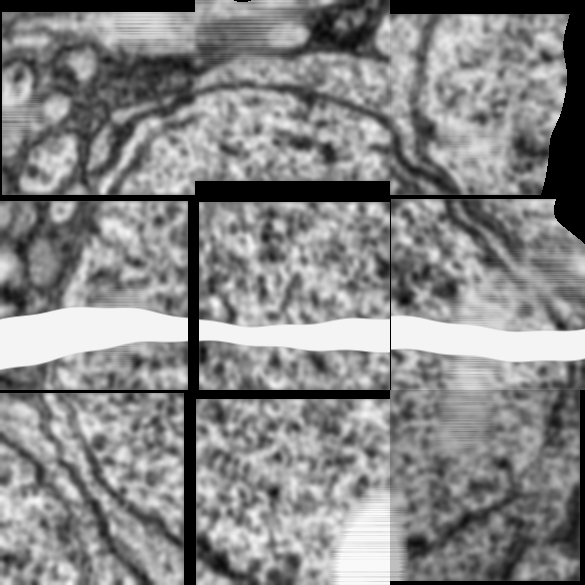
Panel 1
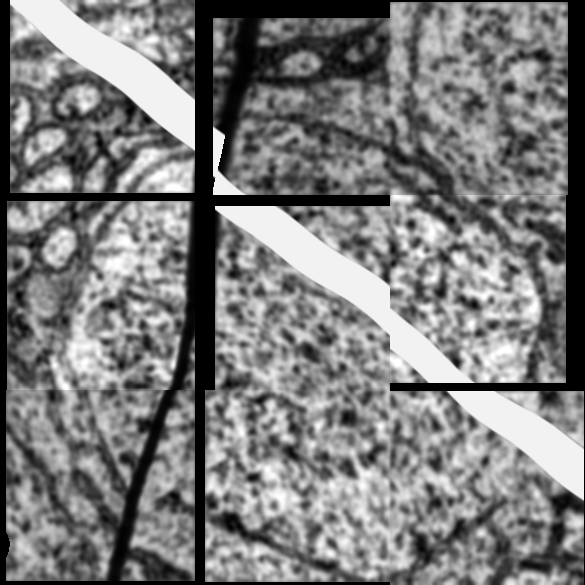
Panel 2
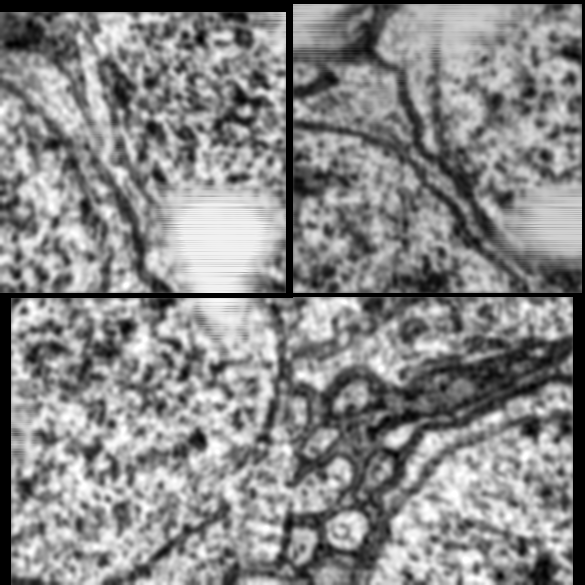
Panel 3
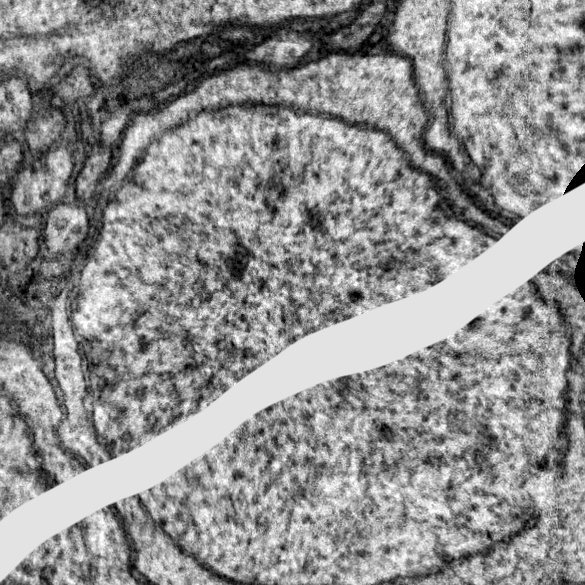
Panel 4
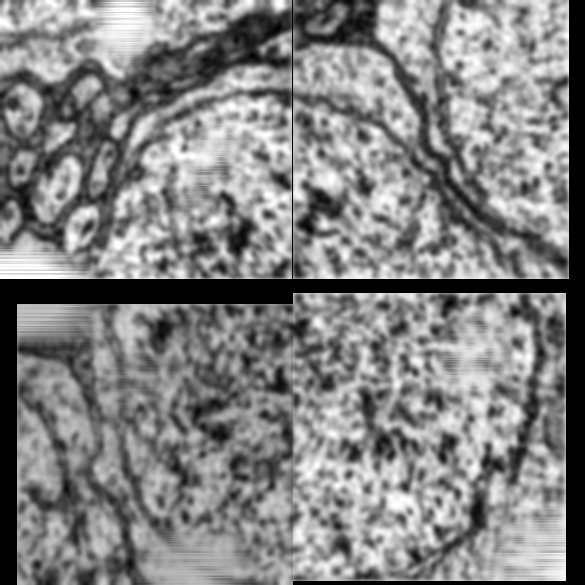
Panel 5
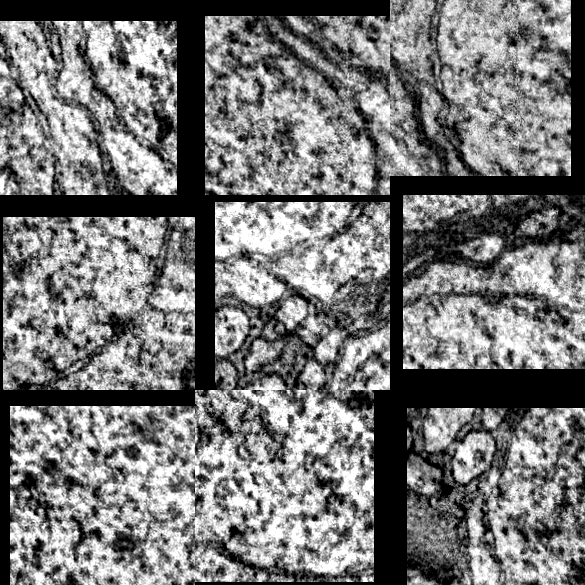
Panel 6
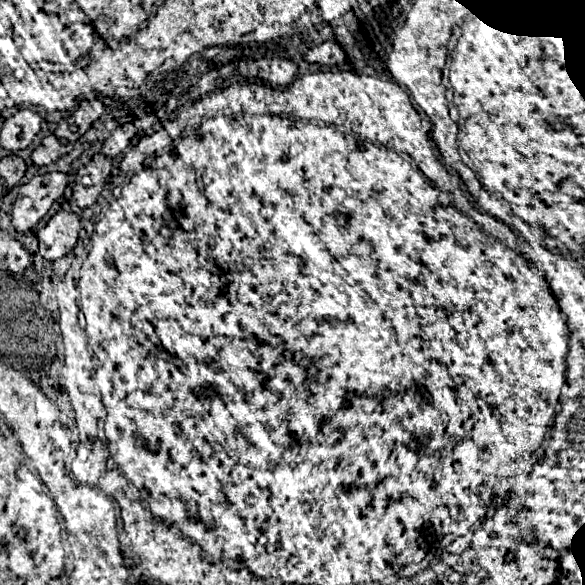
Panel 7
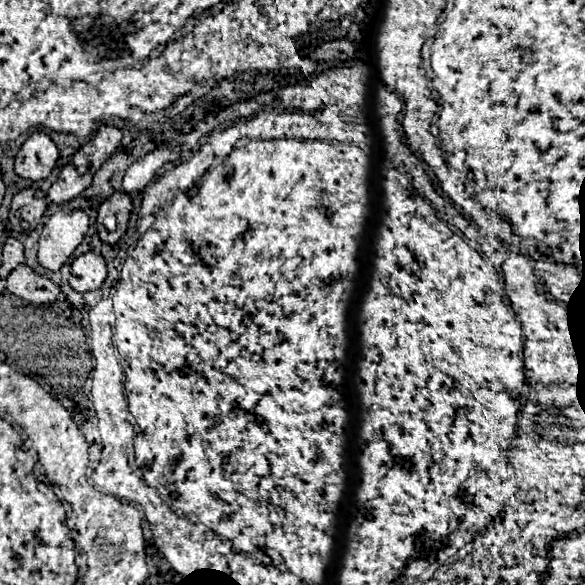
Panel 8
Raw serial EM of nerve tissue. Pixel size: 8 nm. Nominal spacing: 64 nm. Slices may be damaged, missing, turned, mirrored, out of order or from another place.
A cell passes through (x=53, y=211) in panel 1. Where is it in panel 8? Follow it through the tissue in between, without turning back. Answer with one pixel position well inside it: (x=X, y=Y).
(x=88, y=272)

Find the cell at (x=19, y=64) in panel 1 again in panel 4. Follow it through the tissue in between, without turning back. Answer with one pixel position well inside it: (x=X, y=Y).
(x=11, y=104)

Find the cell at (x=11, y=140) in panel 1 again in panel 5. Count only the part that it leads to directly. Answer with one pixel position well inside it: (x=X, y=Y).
(x=22, y=166)

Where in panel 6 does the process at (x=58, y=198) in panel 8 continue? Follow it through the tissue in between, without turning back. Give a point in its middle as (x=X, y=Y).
(x=261, y=352)

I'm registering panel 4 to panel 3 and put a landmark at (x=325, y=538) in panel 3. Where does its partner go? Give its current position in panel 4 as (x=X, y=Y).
(x=47, y=230)

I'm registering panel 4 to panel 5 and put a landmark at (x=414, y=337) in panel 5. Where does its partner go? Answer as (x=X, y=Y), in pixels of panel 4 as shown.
(x=431, y=366)

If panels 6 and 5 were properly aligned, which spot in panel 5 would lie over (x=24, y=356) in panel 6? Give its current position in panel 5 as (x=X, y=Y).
(x=397, y=540)

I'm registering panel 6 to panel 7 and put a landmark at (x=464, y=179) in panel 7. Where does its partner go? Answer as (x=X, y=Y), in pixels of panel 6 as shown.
(x=449, y=157)

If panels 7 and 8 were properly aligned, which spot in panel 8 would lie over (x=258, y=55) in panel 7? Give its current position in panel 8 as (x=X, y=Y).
(x=288, y=80)

